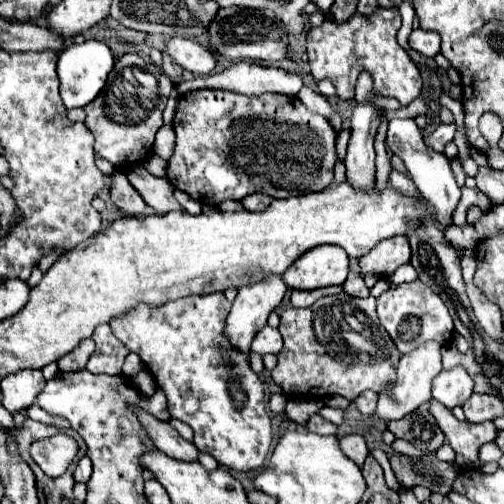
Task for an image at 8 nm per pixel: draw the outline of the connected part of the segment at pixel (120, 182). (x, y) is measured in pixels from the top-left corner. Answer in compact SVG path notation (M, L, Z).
M114 172L112 174L112 184L110 184L110 200L130 216L140 216L144 212L144 200L142 196L130 186L126 180L124 172Z

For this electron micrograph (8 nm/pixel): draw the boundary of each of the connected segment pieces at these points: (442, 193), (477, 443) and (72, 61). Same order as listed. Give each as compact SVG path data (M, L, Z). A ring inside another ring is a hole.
M392 120L388 124L388 136L386 136L386 146L402 158L406 170L410 178L414 180L418 192L422 194L422 198L432 206L432 210L436 212L436 222L442 228L452 226L452 214L458 206L460 200L460 188L454 180L452 168L450 168L450 160L444 154L434 152L432 148L428 148L422 140L422 134L418 130L418 126L414 124L414 120Z
M430 400L430 412L436 418L438 426L446 434L448 444L456 452L456 464L460 468L480 468L478 462L478 450L486 442L494 442L498 430L492 422L472 424L472 422L460 422L456 420L444 404Z
M84 40L66 46L58 54L58 76L60 76L60 96L64 100L64 106L70 108L80 108L90 104L100 90L104 88L110 70L114 68L114 56L110 48L104 42L98 40Z

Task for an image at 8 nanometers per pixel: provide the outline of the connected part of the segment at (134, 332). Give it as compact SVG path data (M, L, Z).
M222 292L208 296L188 296L184 300L174 300L164 304L164 308L144 308L128 312L112 320L112 330L116 338L130 350L140 356L148 372L156 378L160 388L164 388L168 398L168 410L174 418L190 424L194 430L194 446L200 452L208 452L216 458L218 466L224 466L234 472L250 472L264 466L266 454L272 444L270 416L264 408L264 390L258 376L248 364L248 354L236 352L228 346L224 336L226 316L232 302L226 300Z

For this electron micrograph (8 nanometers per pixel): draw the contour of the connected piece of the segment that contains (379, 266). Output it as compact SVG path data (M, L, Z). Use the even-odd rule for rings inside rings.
M392 236L382 240L358 260L360 274L376 274L376 276L390 276L396 268L410 262L410 244L406 236Z

